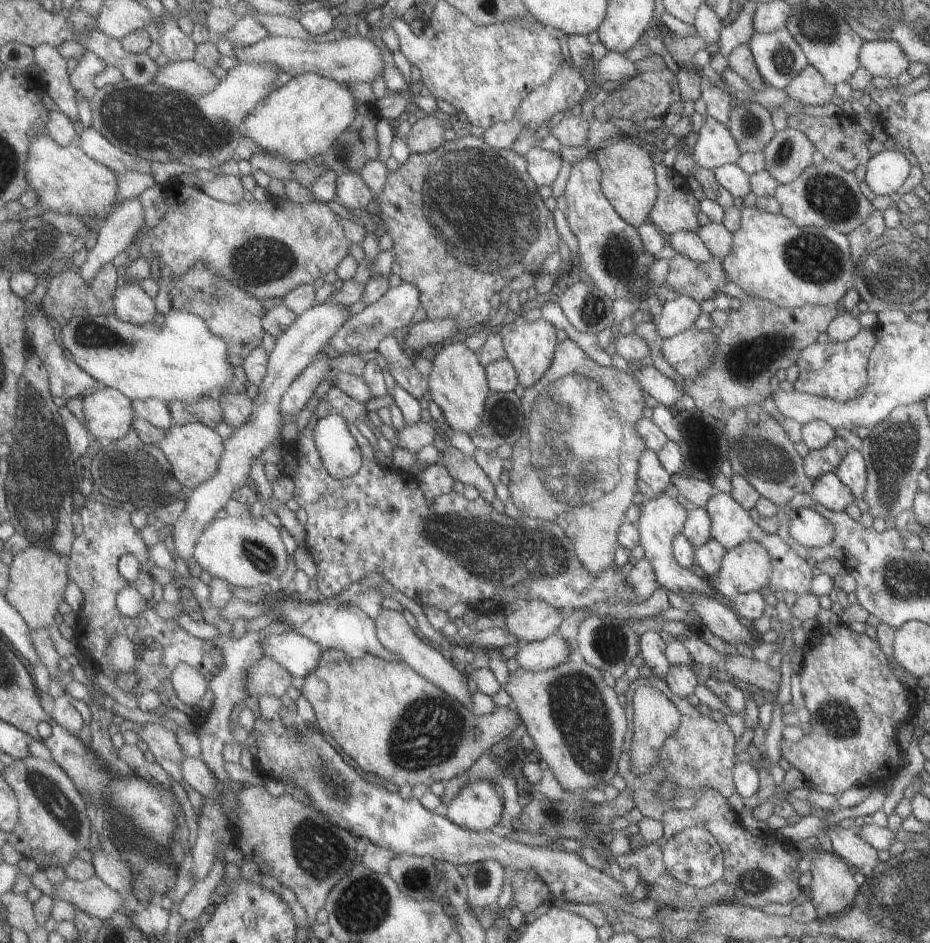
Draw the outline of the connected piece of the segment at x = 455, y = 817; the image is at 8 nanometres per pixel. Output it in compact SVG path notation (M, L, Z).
M488 779L471 780L453 799L444 813L452 822L475 831L494 826L504 810L502 796Z

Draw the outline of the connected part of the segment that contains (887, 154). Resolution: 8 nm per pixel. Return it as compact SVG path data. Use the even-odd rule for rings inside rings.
M885 149L872 156L865 165L868 188L876 195L889 195L904 184L913 161L904 151Z

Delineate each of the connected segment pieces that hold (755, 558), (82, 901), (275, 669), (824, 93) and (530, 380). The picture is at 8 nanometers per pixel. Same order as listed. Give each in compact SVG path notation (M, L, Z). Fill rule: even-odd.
M746 541L726 551L717 573L708 580L716 593L732 600L737 594L769 586L773 562L759 542Z
M98 875L85 881L67 878L54 885L56 901L68 901L93 917L106 920L126 907L126 898Z
M266 655L250 669L249 693L257 698L264 694L280 698L290 690L294 677L293 672Z
M808 64L790 81L784 91L801 105L822 106L826 102L831 102L835 86Z
M524 312L518 314L514 322L500 326L497 329L502 335L507 359L516 368L517 378L525 389L540 381L541 376L548 370L555 348L559 343L556 339L556 330L555 326L552 326L552 324L542 318L536 320L536 322L526 321Z

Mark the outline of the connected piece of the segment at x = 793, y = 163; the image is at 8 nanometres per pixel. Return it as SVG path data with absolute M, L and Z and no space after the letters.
M786 127L784 130L776 131L772 140L763 148L765 158L765 170L775 178L779 184L792 182L800 176L800 173L812 164L812 154L817 148L812 141L799 130Z

